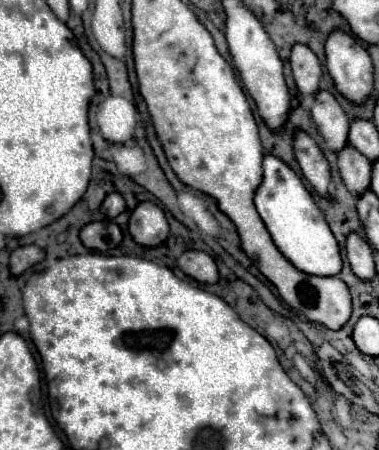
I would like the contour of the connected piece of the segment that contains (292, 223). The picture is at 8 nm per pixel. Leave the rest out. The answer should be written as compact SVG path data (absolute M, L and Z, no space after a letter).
M265 155L263 159L263 181L255 191L255 207L267 225L279 251L303 273L309 275L337 275L341 271L339 243L333 237L321 209L313 201L311 193L305 189L303 181L289 169L281 159Z

